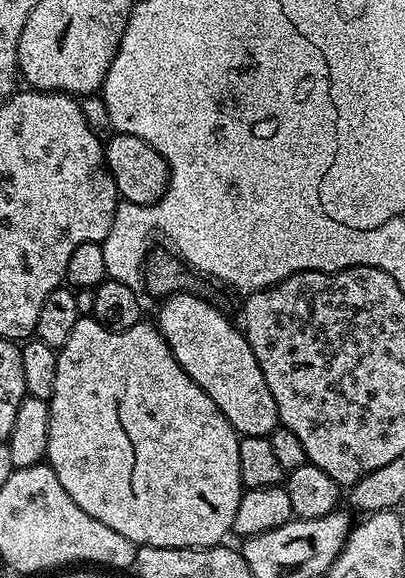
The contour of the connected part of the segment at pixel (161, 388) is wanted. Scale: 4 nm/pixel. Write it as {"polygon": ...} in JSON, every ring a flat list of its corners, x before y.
{"polygon":[[80,316,74,323,74,331,70,331,70,339,58,350,58,375,54,379,52,400,48,402,50,423,48,424,48,455,47,464,52,466,54,475,58,475,58,483,66,487,66,495,86,511,86,515,94,515,98,523,106,523,106,527,118,531,118,535,126,535,136,546,149,545,159,549,211,549,219,546,224,536,232,533,234,515,238,515,240,495,244,492,242,475,238,467,238,447,241,434,214,407,214,399,182,371,178,359,170,351,166,339,160,334,155,324,141,323,119,333,107,329,97,323,92,316]]}

